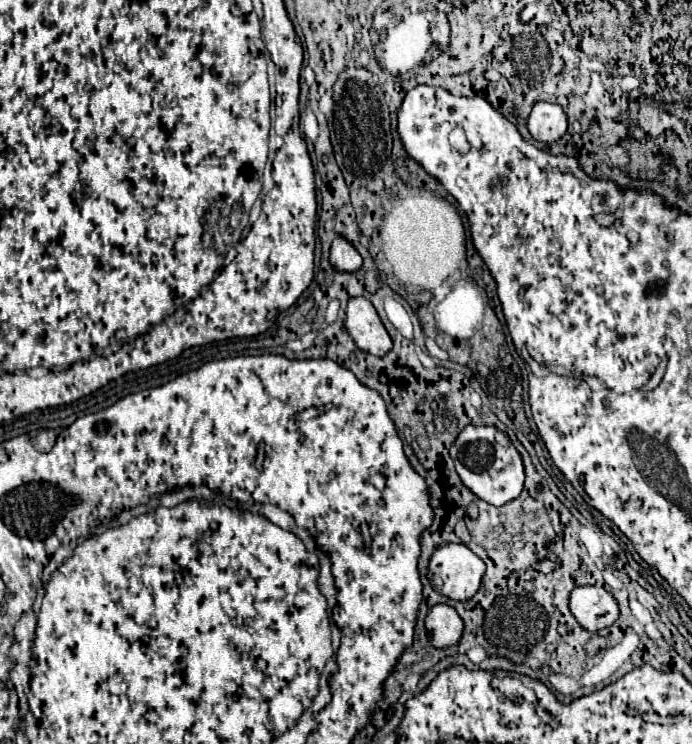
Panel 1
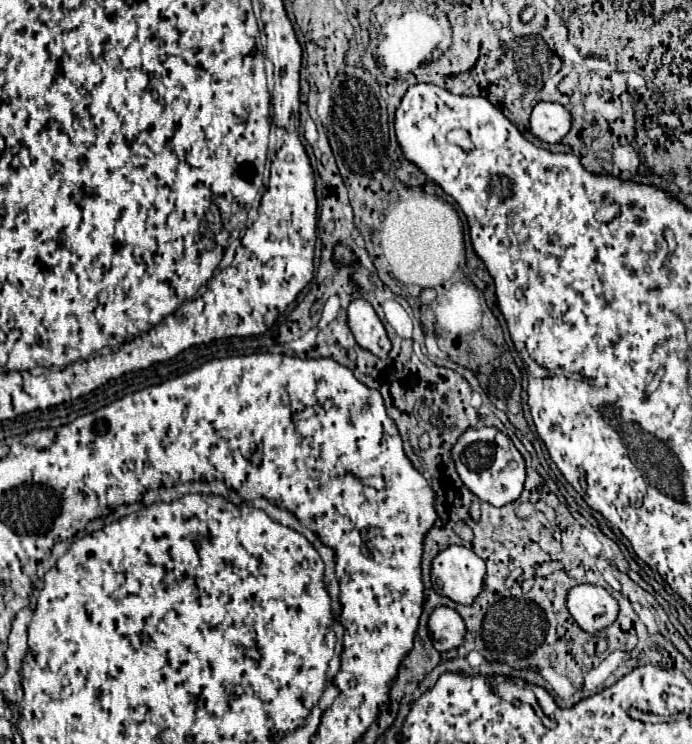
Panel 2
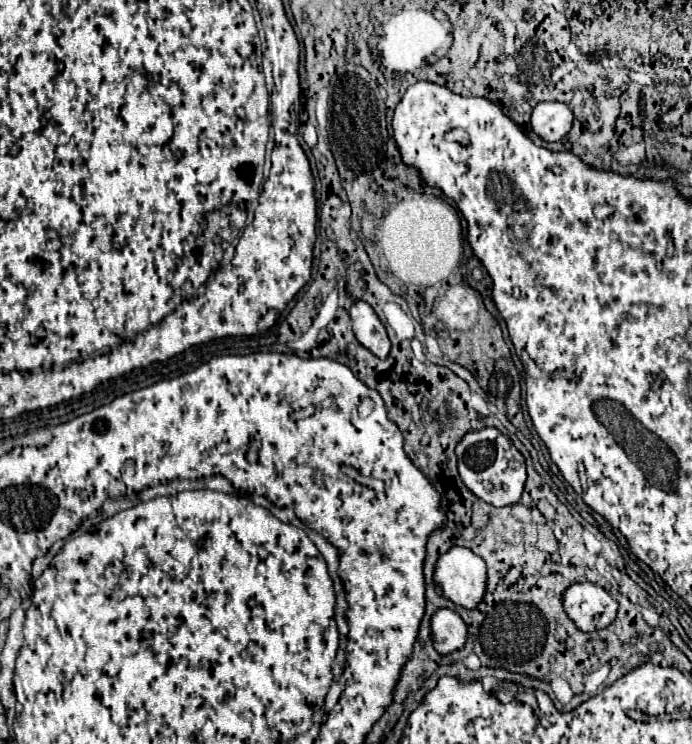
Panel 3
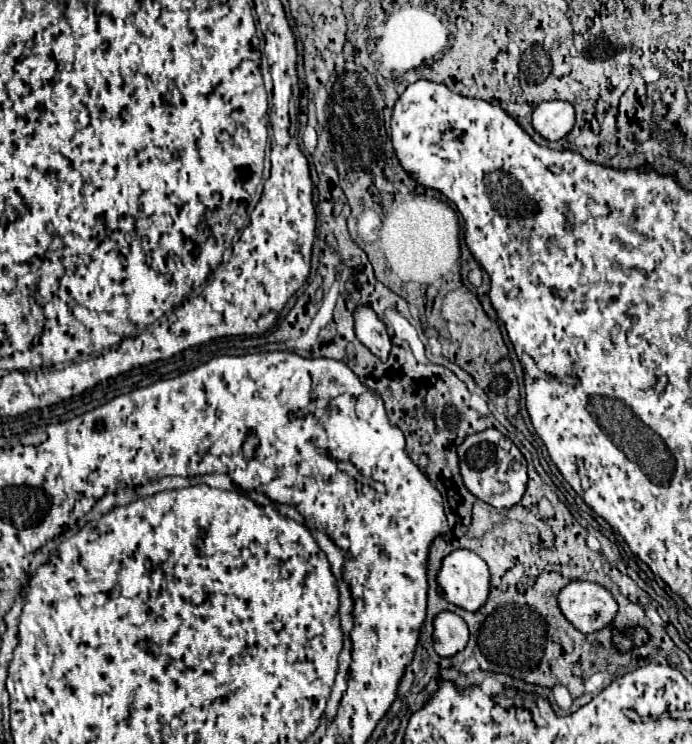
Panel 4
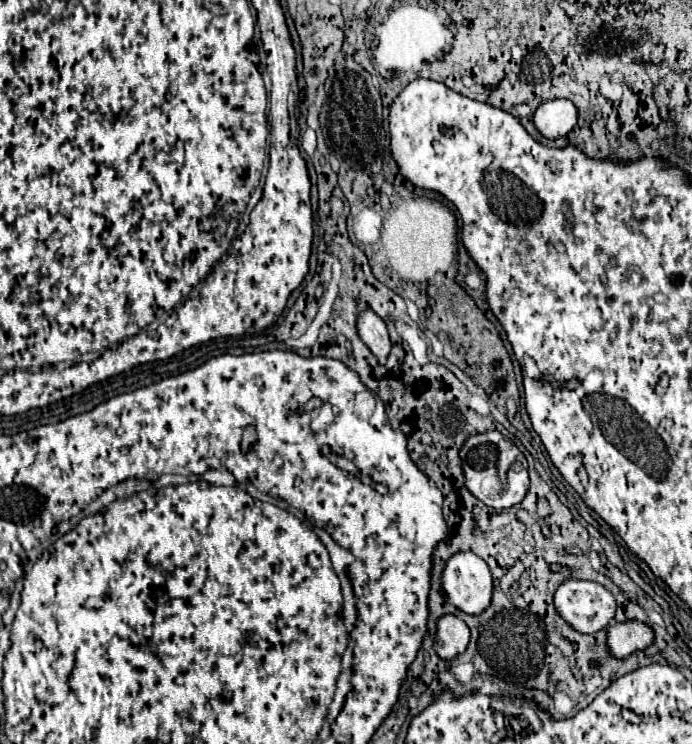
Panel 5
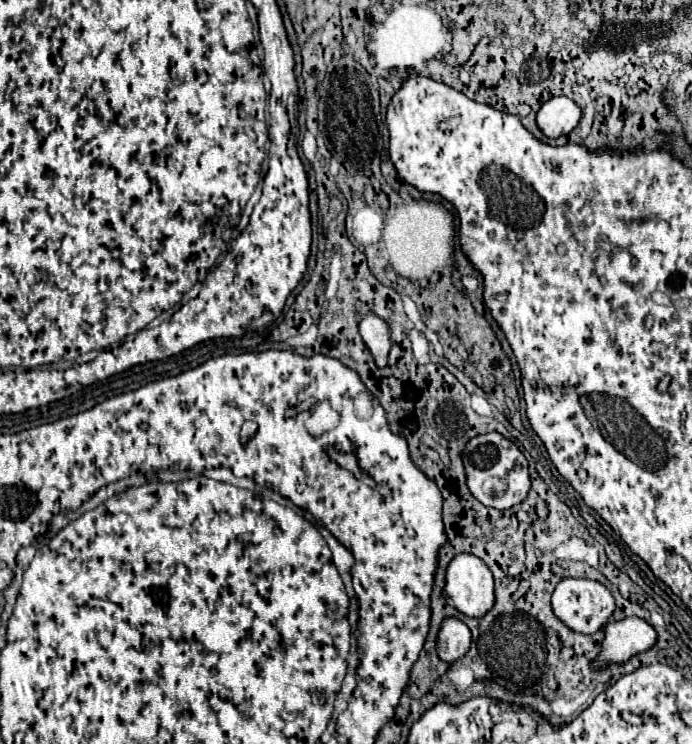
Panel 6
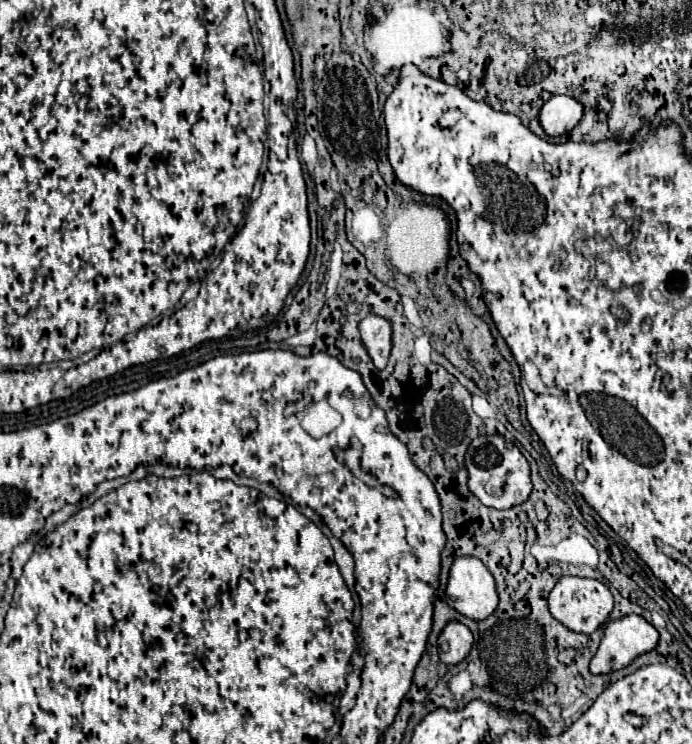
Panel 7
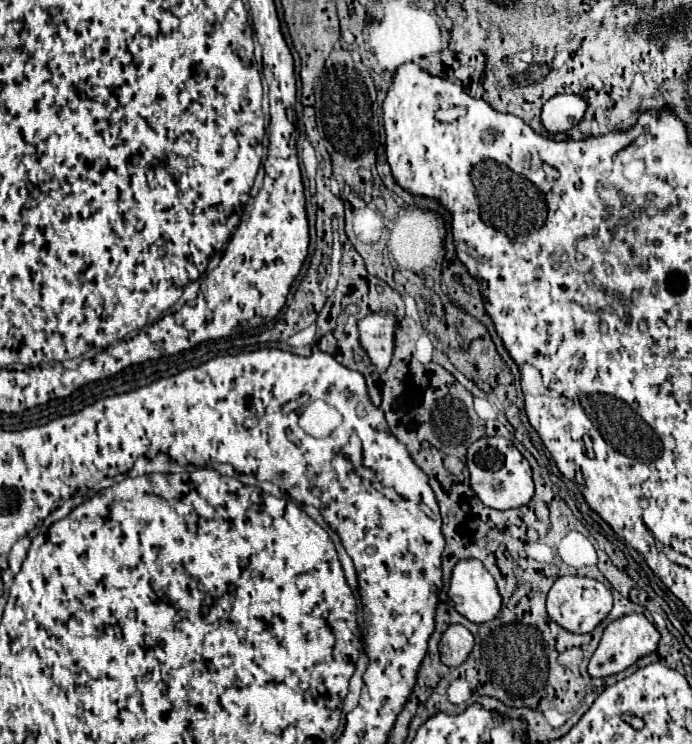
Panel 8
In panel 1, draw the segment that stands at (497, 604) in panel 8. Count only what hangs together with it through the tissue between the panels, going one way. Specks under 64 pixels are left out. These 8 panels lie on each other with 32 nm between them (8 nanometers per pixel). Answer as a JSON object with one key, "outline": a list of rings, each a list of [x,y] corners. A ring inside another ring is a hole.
{"outline":[[[464,544],[440,546],[432,554],[428,568],[434,588],[458,602],[468,602],[474,598],[482,584],[484,572],[484,562]]]}

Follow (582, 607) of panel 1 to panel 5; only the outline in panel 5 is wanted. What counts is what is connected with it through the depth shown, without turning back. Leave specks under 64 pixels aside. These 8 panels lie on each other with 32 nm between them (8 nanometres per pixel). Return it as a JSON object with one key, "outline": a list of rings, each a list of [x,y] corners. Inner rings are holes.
{"outline":[[[566,580],[554,594],[554,608],[576,632],[598,632],[614,618],[616,600],[598,582]]]}

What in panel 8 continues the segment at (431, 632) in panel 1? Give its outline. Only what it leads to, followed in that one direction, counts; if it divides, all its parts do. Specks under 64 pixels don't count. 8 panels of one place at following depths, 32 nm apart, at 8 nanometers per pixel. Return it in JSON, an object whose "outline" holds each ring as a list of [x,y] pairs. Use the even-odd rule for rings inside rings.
{"outline":[[[452,624],[440,640],[442,662],[448,668],[456,668],[466,662],[472,648],[474,648],[474,636],[468,632],[468,628],[464,628],[460,624]]]}

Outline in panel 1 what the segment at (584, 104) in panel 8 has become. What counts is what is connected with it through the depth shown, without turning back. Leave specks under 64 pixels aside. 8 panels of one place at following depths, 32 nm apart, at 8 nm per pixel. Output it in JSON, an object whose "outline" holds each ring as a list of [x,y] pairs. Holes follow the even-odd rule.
{"outline":[[[536,102],[528,118],[528,130],[540,142],[558,142],[568,130],[568,114],[560,104]]]}

